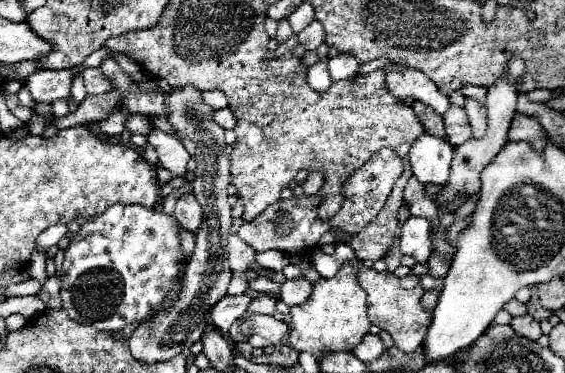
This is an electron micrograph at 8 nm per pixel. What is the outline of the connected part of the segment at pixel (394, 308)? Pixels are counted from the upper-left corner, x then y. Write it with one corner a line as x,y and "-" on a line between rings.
359,261
359,283
367,293
367,307
371,309
371,323
375,323
379,329
387,331
393,337
393,343
403,353
413,353
425,339
431,315
419,307
419,295
423,295
423,287
419,285
419,277
407,275
403,279
397,279
393,273
385,271
379,273
371,267
365,267

